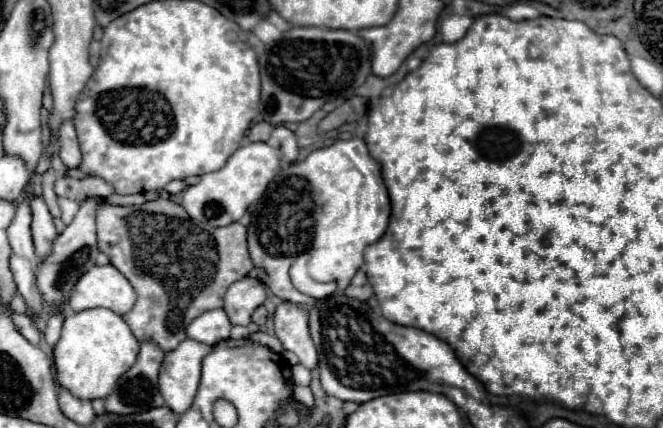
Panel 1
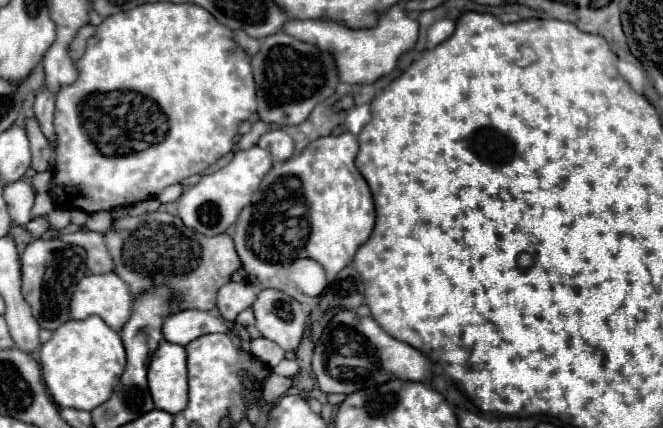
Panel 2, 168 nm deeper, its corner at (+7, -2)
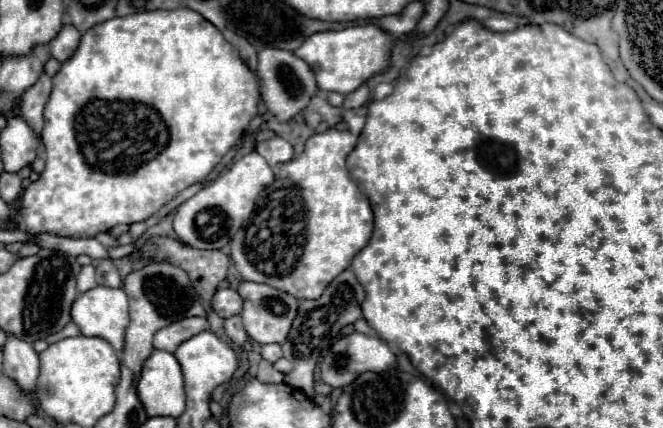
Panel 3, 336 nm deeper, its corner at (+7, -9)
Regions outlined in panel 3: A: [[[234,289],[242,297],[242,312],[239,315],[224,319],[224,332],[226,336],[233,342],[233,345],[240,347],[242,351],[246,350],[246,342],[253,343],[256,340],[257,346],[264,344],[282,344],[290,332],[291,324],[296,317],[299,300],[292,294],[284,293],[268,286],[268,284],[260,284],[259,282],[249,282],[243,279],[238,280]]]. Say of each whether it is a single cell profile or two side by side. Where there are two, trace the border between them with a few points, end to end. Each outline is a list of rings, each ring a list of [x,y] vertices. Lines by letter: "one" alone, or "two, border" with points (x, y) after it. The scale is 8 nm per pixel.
A: two, border (238, 315), (241, 317), (243, 328), (250, 341)

